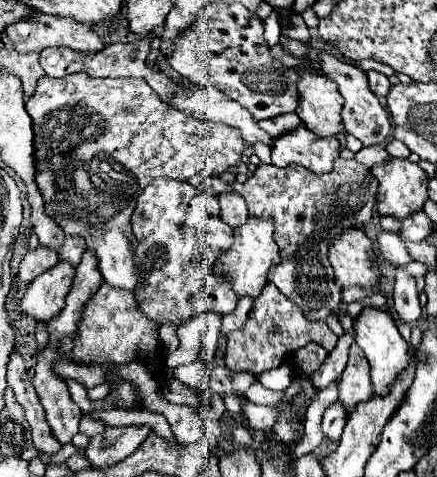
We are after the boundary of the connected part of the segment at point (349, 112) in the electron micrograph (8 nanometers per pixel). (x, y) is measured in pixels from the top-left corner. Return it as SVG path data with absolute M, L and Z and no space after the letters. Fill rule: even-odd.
M321 53L321 69L339 85L339 93L343 95L345 99L345 105L343 105L343 123L345 123L345 129L347 133L355 135L363 147L371 147L371 145L381 145L387 135L391 133L391 123L389 123L389 115L387 111L383 109L383 105L379 103L379 99L371 93L369 89L369 83L367 83L367 75L353 67L353 65L347 65L343 61L337 61L333 55L329 53Z

